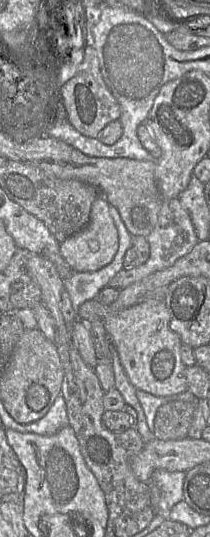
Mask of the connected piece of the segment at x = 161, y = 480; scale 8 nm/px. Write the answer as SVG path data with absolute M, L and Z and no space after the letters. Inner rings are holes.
M156 470L149 482L149 490L151 485L156 485L162 493L158 509L155 510L155 515L161 514L168 518L170 509L178 502L183 500L183 482L185 472L169 472L166 470Z

